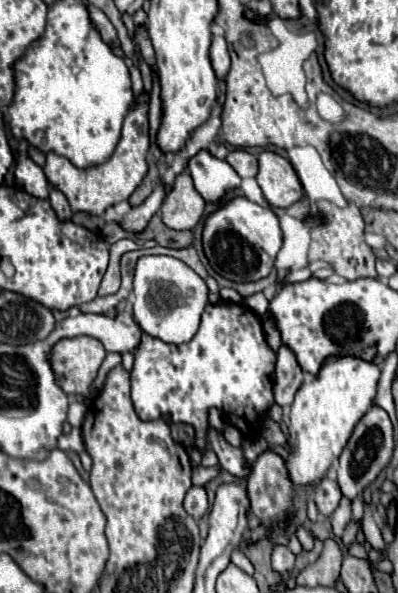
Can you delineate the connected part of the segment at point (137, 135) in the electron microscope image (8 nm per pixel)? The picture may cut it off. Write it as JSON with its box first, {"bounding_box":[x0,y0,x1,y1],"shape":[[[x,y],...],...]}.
{"bounding_box":[44,95,150,215],"shape":[[[142,95],[138,107],[132,107],[130,113],[126,115],[120,143],[106,163],[96,165],[96,167],[88,167],[88,169],[78,169],[66,157],[60,157],[56,153],[48,153],[44,173],[46,173],[48,181],[58,191],[62,191],[66,195],[74,213],[84,211],[84,213],[90,213],[90,215],[102,215],[110,205],[116,205],[116,203],[128,199],[130,193],[142,183],[142,179],[148,171],[148,163],[146,163],[148,149],[150,149],[148,97]]]}

